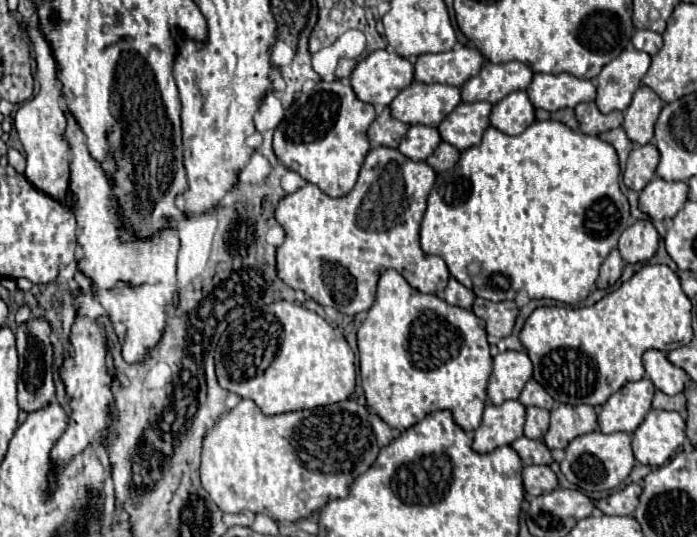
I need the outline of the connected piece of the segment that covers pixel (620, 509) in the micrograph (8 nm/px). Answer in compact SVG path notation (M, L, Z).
M630 483L624 489L618 489L608 497L600 499L596 507L602 509L602 513L606 515L632 515L638 507L640 493L642 493L642 487L638 483Z

